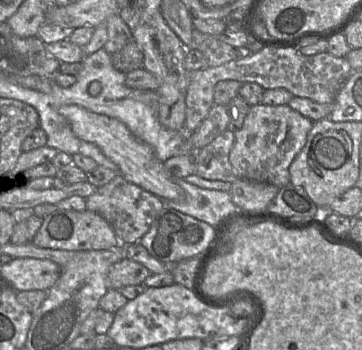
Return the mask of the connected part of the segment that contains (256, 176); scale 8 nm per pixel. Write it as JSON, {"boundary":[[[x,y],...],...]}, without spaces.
{"boundary":[[[257,104],[250,106],[243,125],[234,132],[235,142],[229,154],[229,161],[237,179],[268,183],[282,188],[290,183],[289,167],[306,144],[307,136],[314,122],[287,105]]]}

